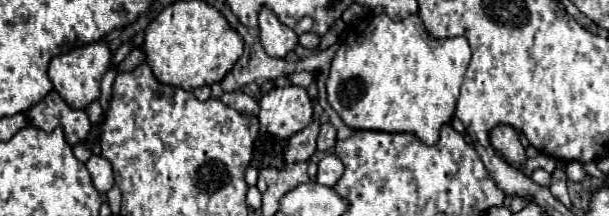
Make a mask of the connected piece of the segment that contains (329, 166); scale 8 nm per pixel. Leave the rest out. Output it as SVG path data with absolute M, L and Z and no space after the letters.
M327 154L321 162L319 162L319 170L317 170L317 182L323 186L333 186L341 174L343 174L345 166L341 164L341 160L333 154Z

